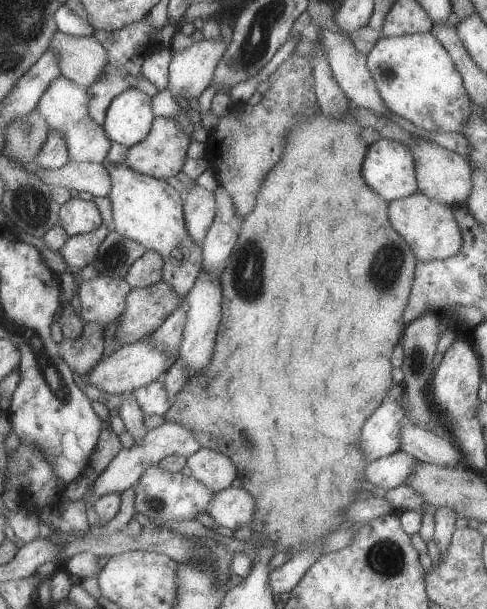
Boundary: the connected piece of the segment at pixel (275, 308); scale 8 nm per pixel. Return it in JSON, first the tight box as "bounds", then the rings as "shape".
{"bounds":[162,105,415,557],"shape":[[[349,105],[348,110],[342,113],[339,117],[325,116],[318,108],[318,111],[312,113],[310,118],[300,117],[297,122],[287,130],[285,133],[285,142],[280,160],[278,160],[278,164],[274,164],[274,166],[271,167],[272,170],[268,171],[266,176],[264,176],[262,186],[260,186],[260,190],[258,190],[258,194],[256,194],[256,206],[254,206],[254,210],[252,210],[252,212],[248,215],[242,215],[240,231],[238,232],[236,243],[234,244],[234,247],[225,262],[225,268],[219,277],[219,286],[222,289],[221,318],[215,337],[213,347],[214,351],[212,352],[210,363],[199,373],[199,375],[188,378],[187,382],[184,386],[182,386],[182,389],[172,398],[170,407],[162,416],[165,421],[180,424],[180,426],[184,429],[187,429],[190,433],[194,434],[201,448],[214,450],[215,452],[224,454],[224,456],[232,462],[232,465],[237,471],[237,478],[242,482],[243,490],[246,490],[246,492],[250,494],[250,497],[255,503],[254,515],[248,526],[254,531],[254,534],[256,534],[256,537],[260,540],[262,545],[270,543],[276,553],[284,551],[288,553],[288,556],[290,557],[295,553],[298,553],[303,547],[315,544],[320,538],[328,535],[328,532],[334,531],[337,528],[342,528],[343,521],[341,520],[341,514],[343,513],[343,509],[358,500],[357,491],[360,490],[360,488],[357,488],[357,482],[363,478],[363,469],[368,464],[368,462],[362,457],[361,451],[359,450],[360,430],[364,425],[364,422],[374,413],[374,410],[378,408],[378,406],[385,400],[388,392],[395,386],[395,383],[391,378],[391,371],[393,368],[390,368],[391,365],[390,362],[388,362],[388,358],[390,358],[390,352],[392,352],[394,346],[401,340],[404,328],[404,324],[401,322],[401,317],[410,295],[411,285],[415,274],[415,257],[412,255],[412,252],[406,245],[406,242],[404,242],[404,240],[392,229],[388,219],[387,203],[381,197],[378,197],[378,194],[375,194],[363,180],[361,172],[362,162],[364,156],[366,155],[368,145],[365,144],[365,141],[361,137],[361,130],[362,128],[356,123],[355,117],[353,116],[351,105]]]}

